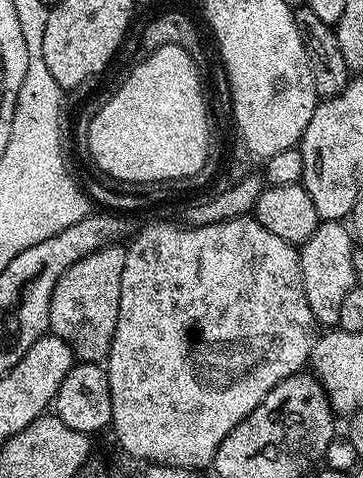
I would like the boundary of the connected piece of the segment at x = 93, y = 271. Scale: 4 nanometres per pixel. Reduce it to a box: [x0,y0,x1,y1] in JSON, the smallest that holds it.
[49,247,124,364]

